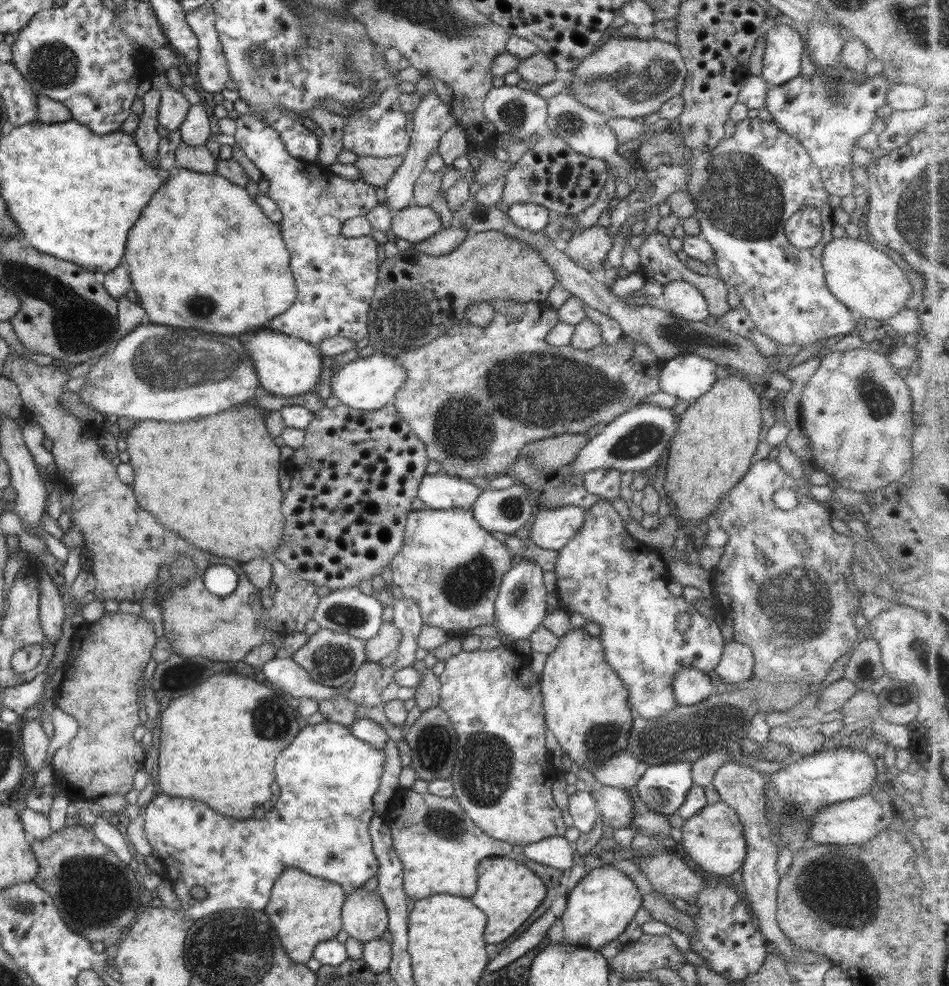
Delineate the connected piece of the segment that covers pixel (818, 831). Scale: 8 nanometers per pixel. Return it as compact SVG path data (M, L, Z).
M875 785L863 796L852 800L834 802L821 808L812 819L807 830L807 840L815 840L817 844L866 844L877 832L887 829L893 820L893 806L887 800L887 792L881 792Z

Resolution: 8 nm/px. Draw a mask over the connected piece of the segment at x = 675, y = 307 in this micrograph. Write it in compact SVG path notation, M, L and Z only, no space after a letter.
M683 280L663 285L659 298L660 307L666 312L687 321L703 321L708 316L706 301L694 286Z

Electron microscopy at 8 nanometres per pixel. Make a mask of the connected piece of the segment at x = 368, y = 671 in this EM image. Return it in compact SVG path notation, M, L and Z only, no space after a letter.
M365 662L352 679L353 685L346 691L345 698L358 706L382 706L387 700L409 700L415 693L415 688L403 688L389 682L387 668L376 663Z

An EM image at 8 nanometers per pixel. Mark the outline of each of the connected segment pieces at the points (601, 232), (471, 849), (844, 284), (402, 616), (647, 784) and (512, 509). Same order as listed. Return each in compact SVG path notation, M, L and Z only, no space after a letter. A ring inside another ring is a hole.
M593 226L574 234L568 241L564 253L577 266L587 272L603 269L603 262L607 256L607 250L612 242L605 231L605 227Z
M399 789L399 802L387 814L387 827L391 833L392 846L402 864L402 889L411 899L423 899L434 894L450 894L467 898L475 892L475 874L479 860L509 855L513 848L505 842L494 840L481 832L465 815L453 797L442 798L428 793L415 793Z
M832 238L821 252L825 286L847 309L857 311L865 319L887 322L916 299L917 292L903 271L885 253L858 238Z
M393 599L391 602L392 623L401 633L401 640L395 648L395 664L399 668L412 666L415 650L418 647L418 636L422 627L419 607L413 599Z
M684 762L651 765L632 790L649 811L672 815L693 784L689 771L690 763Z
M521 484L499 490L485 488L469 509L483 530L513 535L532 519L529 495Z

